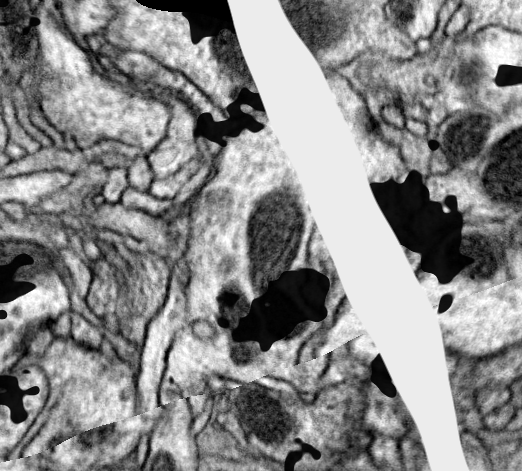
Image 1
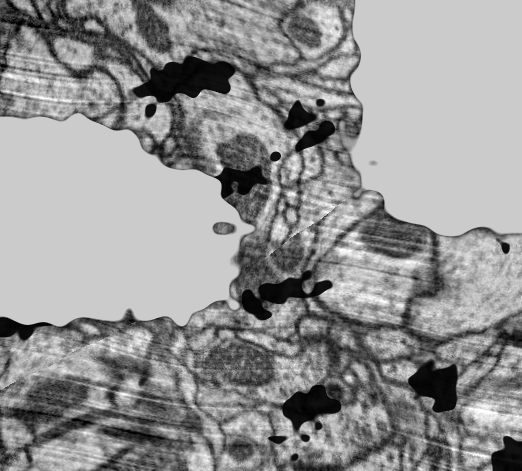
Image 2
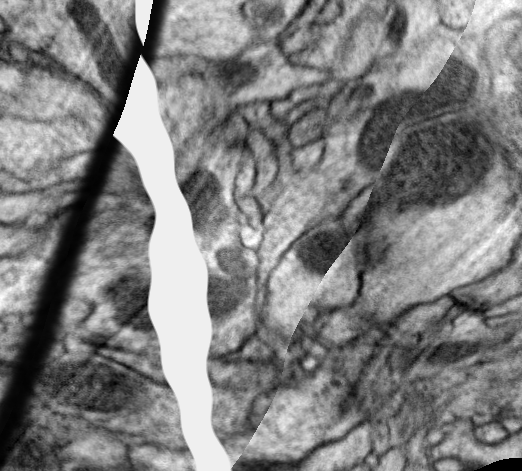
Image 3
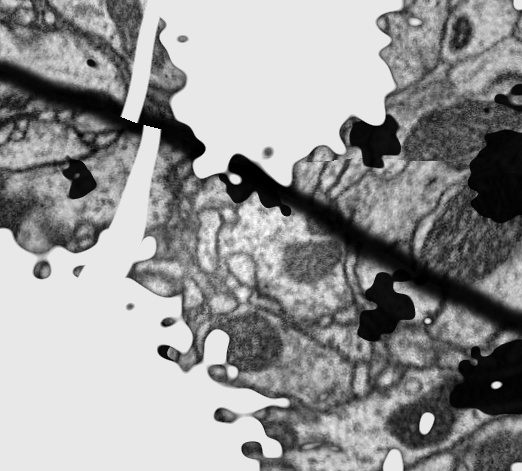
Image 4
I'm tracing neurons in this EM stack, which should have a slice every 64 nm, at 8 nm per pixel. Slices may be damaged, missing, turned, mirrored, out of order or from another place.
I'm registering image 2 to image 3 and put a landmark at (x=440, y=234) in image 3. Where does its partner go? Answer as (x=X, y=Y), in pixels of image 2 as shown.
(x=491, y=263)

